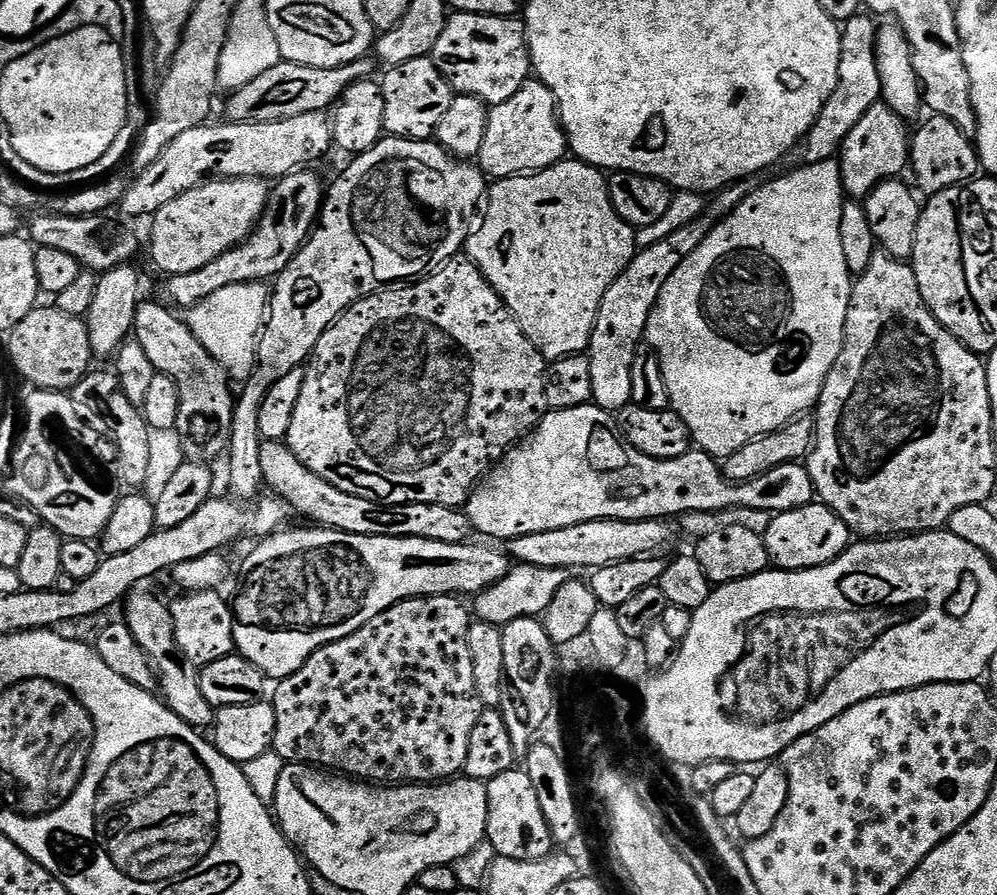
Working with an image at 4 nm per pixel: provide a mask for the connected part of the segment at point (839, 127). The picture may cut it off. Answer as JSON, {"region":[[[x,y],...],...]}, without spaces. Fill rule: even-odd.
{"region":[[[857,14],[843,21],[840,41],[842,54],[838,66],[838,86],[832,97],[826,102],[822,114],[814,122],[798,148],[798,156],[804,164],[826,162],[839,153],[840,147],[846,142],[850,130],[858,126],[862,114],[870,110],[881,99],[878,62],[875,60],[875,42],[877,21],[868,14]]]}

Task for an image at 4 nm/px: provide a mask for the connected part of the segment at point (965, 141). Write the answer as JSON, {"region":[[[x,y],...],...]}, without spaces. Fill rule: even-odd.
{"region":[[[935,114],[927,118],[929,120],[925,119],[917,132],[915,129],[910,140],[910,172],[916,175],[915,187],[921,193],[924,191],[924,194],[931,194],[977,179],[981,167],[980,153],[976,151],[975,143],[965,132],[958,130],[958,126],[950,122],[950,118]]]}

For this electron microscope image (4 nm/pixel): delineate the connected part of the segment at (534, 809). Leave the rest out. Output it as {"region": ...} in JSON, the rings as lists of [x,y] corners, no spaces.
{"region":[[[519,767],[487,781],[488,785],[488,834],[486,840],[492,844],[497,856],[515,860],[542,860],[553,855],[554,841],[550,826],[542,814],[537,791],[530,782],[530,774]]]}

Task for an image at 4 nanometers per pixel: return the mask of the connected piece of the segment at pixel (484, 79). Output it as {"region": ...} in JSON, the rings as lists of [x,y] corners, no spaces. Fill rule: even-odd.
{"region":[[[452,12],[438,42],[434,42],[434,50],[430,58],[434,66],[438,66],[442,78],[446,78],[453,93],[462,96],[477,96],[489,106],[506,102],[506,98],[514,98],[514,94],[518,94],[518,90],[522,90],[522,86],[530,79],[532,72],[528,35],[524,33],[523,23],[510,16]]]}

